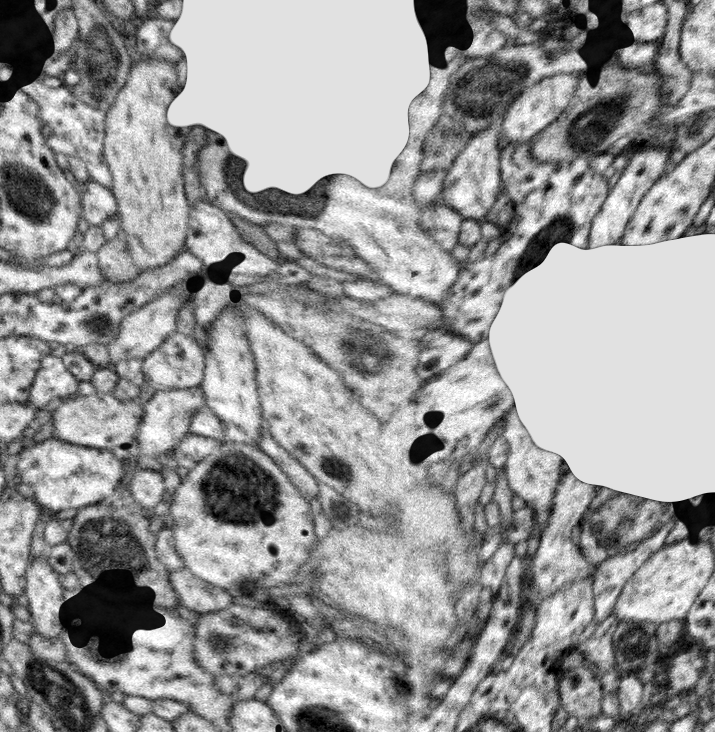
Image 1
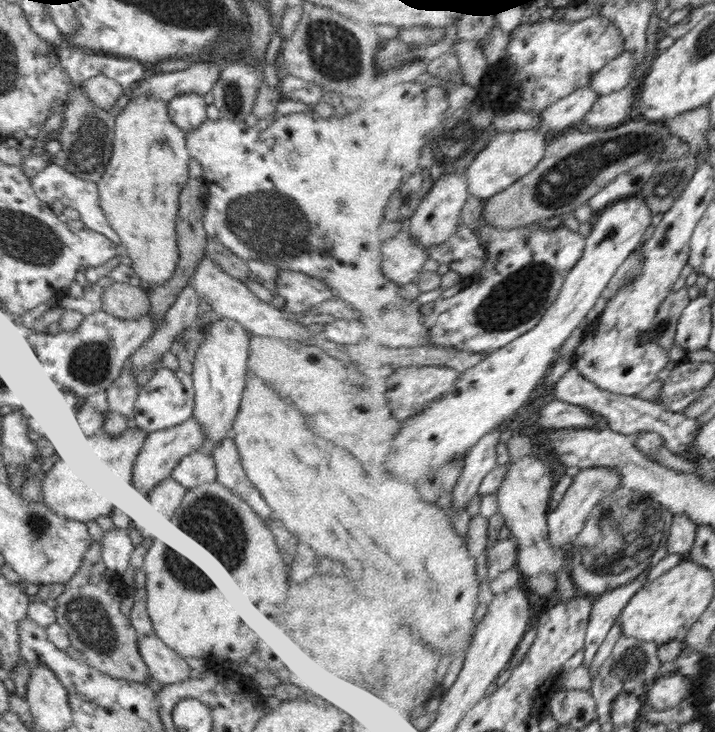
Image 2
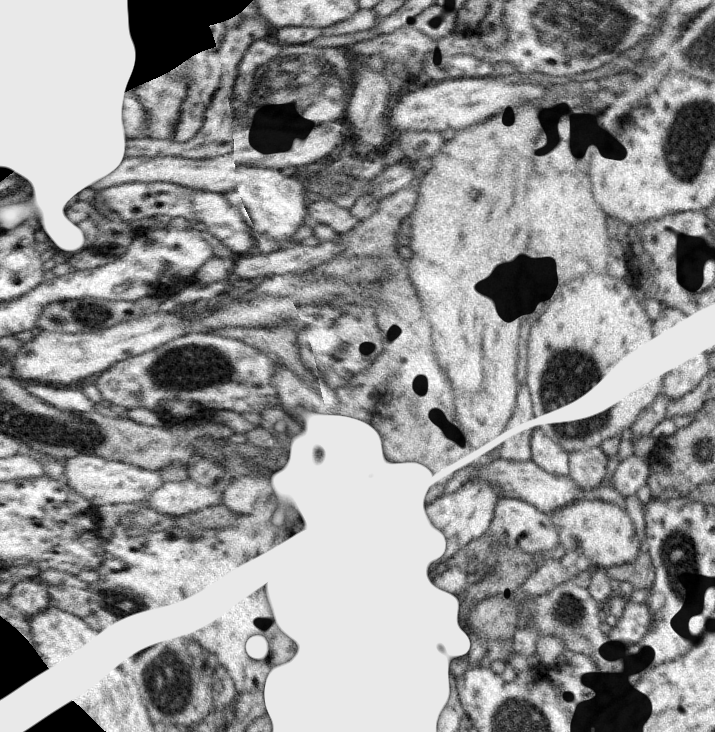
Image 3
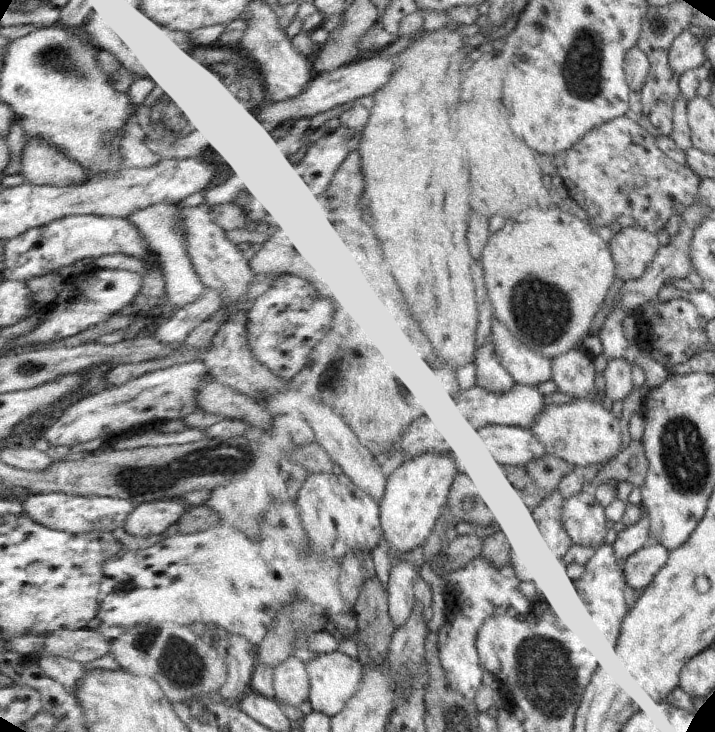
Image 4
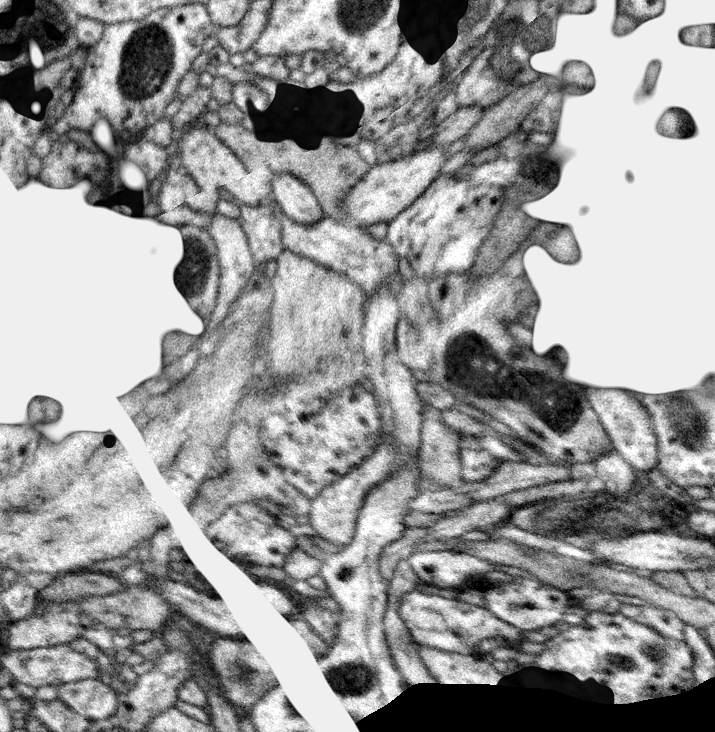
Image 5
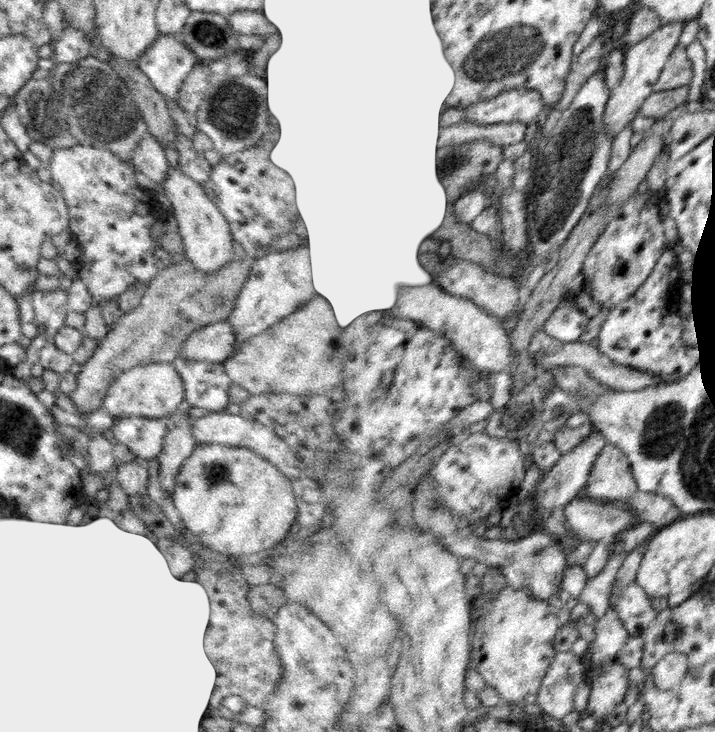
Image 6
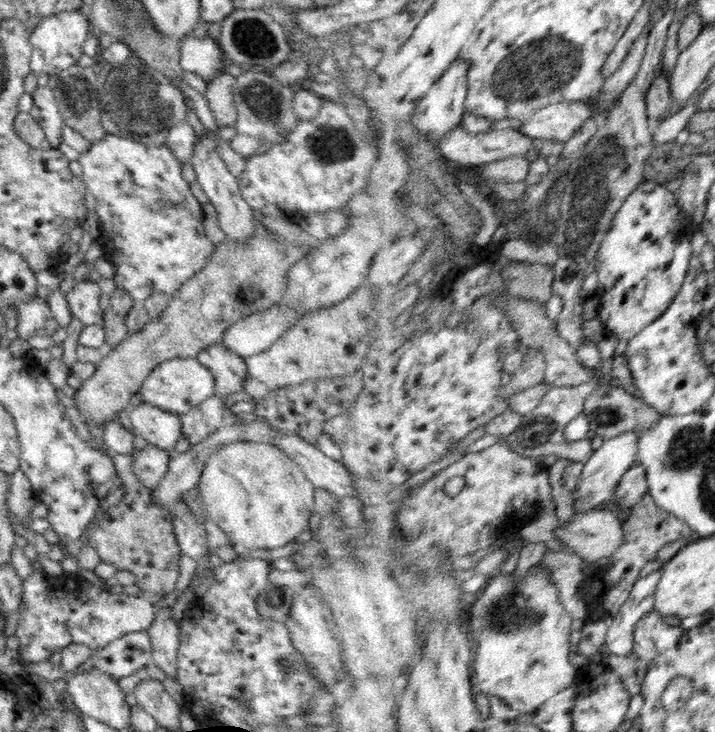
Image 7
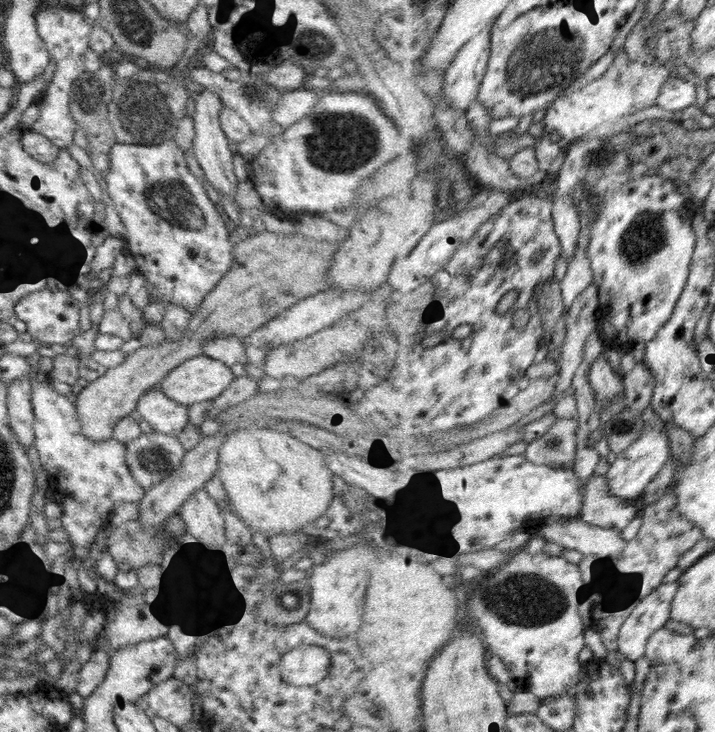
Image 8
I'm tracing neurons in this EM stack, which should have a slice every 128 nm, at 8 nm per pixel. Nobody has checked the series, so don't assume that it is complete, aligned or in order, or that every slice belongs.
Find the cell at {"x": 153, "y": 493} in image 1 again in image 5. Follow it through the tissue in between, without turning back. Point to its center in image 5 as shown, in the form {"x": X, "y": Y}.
{"x": 143, "y": 160}

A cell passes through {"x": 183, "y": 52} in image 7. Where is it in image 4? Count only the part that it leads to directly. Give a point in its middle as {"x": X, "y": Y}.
{"x": 333, "y": 677}

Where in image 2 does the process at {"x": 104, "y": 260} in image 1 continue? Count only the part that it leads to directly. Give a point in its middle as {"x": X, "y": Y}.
{"x": 122, "y": 300}

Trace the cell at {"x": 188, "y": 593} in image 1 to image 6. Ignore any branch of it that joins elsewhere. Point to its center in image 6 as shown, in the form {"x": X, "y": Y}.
{"x": 175, "y": 561}

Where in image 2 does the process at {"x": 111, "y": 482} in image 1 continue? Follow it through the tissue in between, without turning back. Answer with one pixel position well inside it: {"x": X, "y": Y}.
{"x": 44, "y": 550}

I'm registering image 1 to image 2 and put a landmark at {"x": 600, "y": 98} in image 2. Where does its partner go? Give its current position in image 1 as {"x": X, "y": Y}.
{"x": 640, "y": 41}

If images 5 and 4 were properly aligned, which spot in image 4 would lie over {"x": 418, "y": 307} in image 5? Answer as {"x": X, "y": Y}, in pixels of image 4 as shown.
{"x": 302, "y": 460}

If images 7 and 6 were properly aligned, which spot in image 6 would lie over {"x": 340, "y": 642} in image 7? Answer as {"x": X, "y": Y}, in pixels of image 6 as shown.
{"x": 329, "y": 637}

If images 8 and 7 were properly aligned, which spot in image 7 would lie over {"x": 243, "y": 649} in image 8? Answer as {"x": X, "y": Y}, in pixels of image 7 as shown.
{"x": 226, "y": 640}

